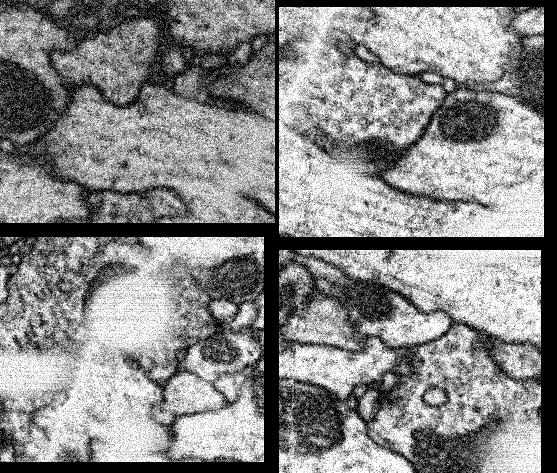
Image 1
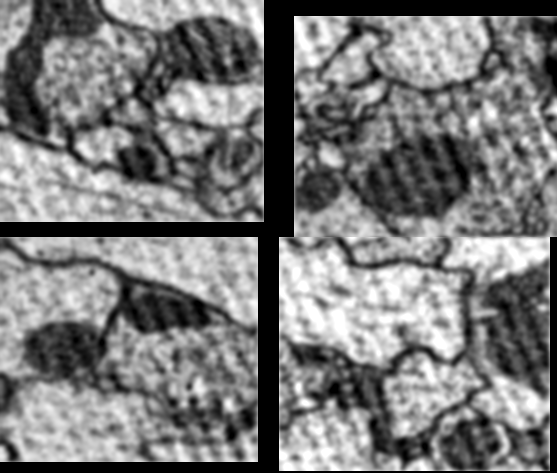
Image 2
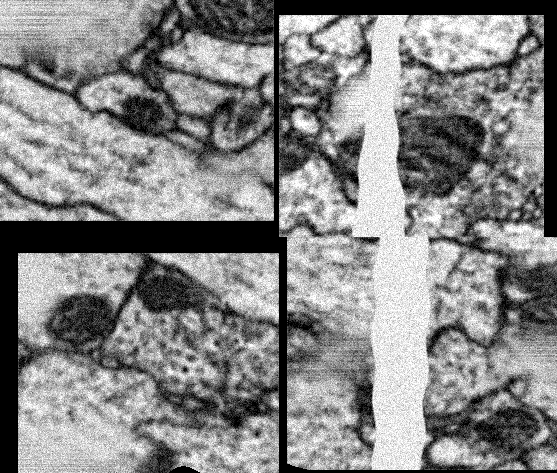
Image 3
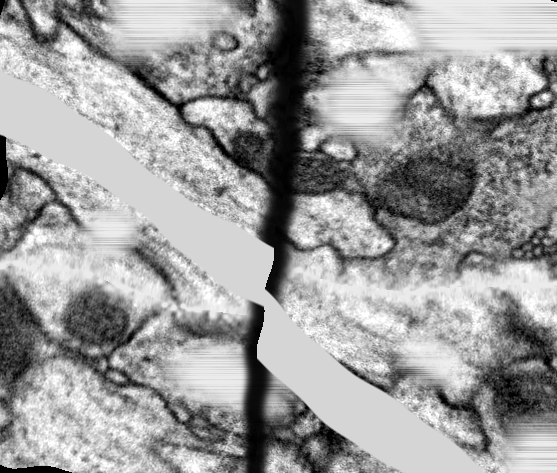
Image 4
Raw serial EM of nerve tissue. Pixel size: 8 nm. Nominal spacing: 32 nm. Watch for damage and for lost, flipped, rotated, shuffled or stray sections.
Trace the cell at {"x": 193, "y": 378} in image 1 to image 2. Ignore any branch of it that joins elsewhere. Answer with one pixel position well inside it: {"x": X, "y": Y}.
{"x": 352, "y": 66}

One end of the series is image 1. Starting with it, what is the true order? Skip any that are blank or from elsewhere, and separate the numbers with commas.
1, 4, 3, 2

